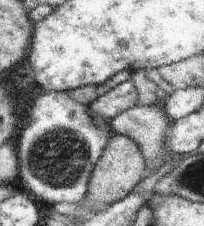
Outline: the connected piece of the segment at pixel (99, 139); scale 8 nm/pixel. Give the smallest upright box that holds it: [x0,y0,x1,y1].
[18,91,114,207]

